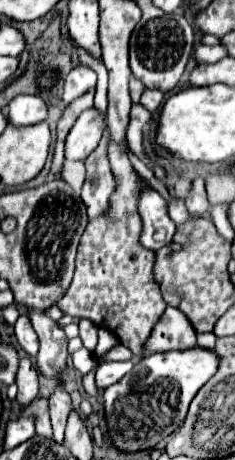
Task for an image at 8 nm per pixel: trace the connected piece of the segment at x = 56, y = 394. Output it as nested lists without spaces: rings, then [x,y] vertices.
[[[62,379],[56,385],[56,389],[50,393],[48,403],[50,403],[50,421],[52,421],[52,427],[54,427],[54,441],[62,443],[68,413],[72,411],[72,399],[70,399],[70,393],[64,389]]]

